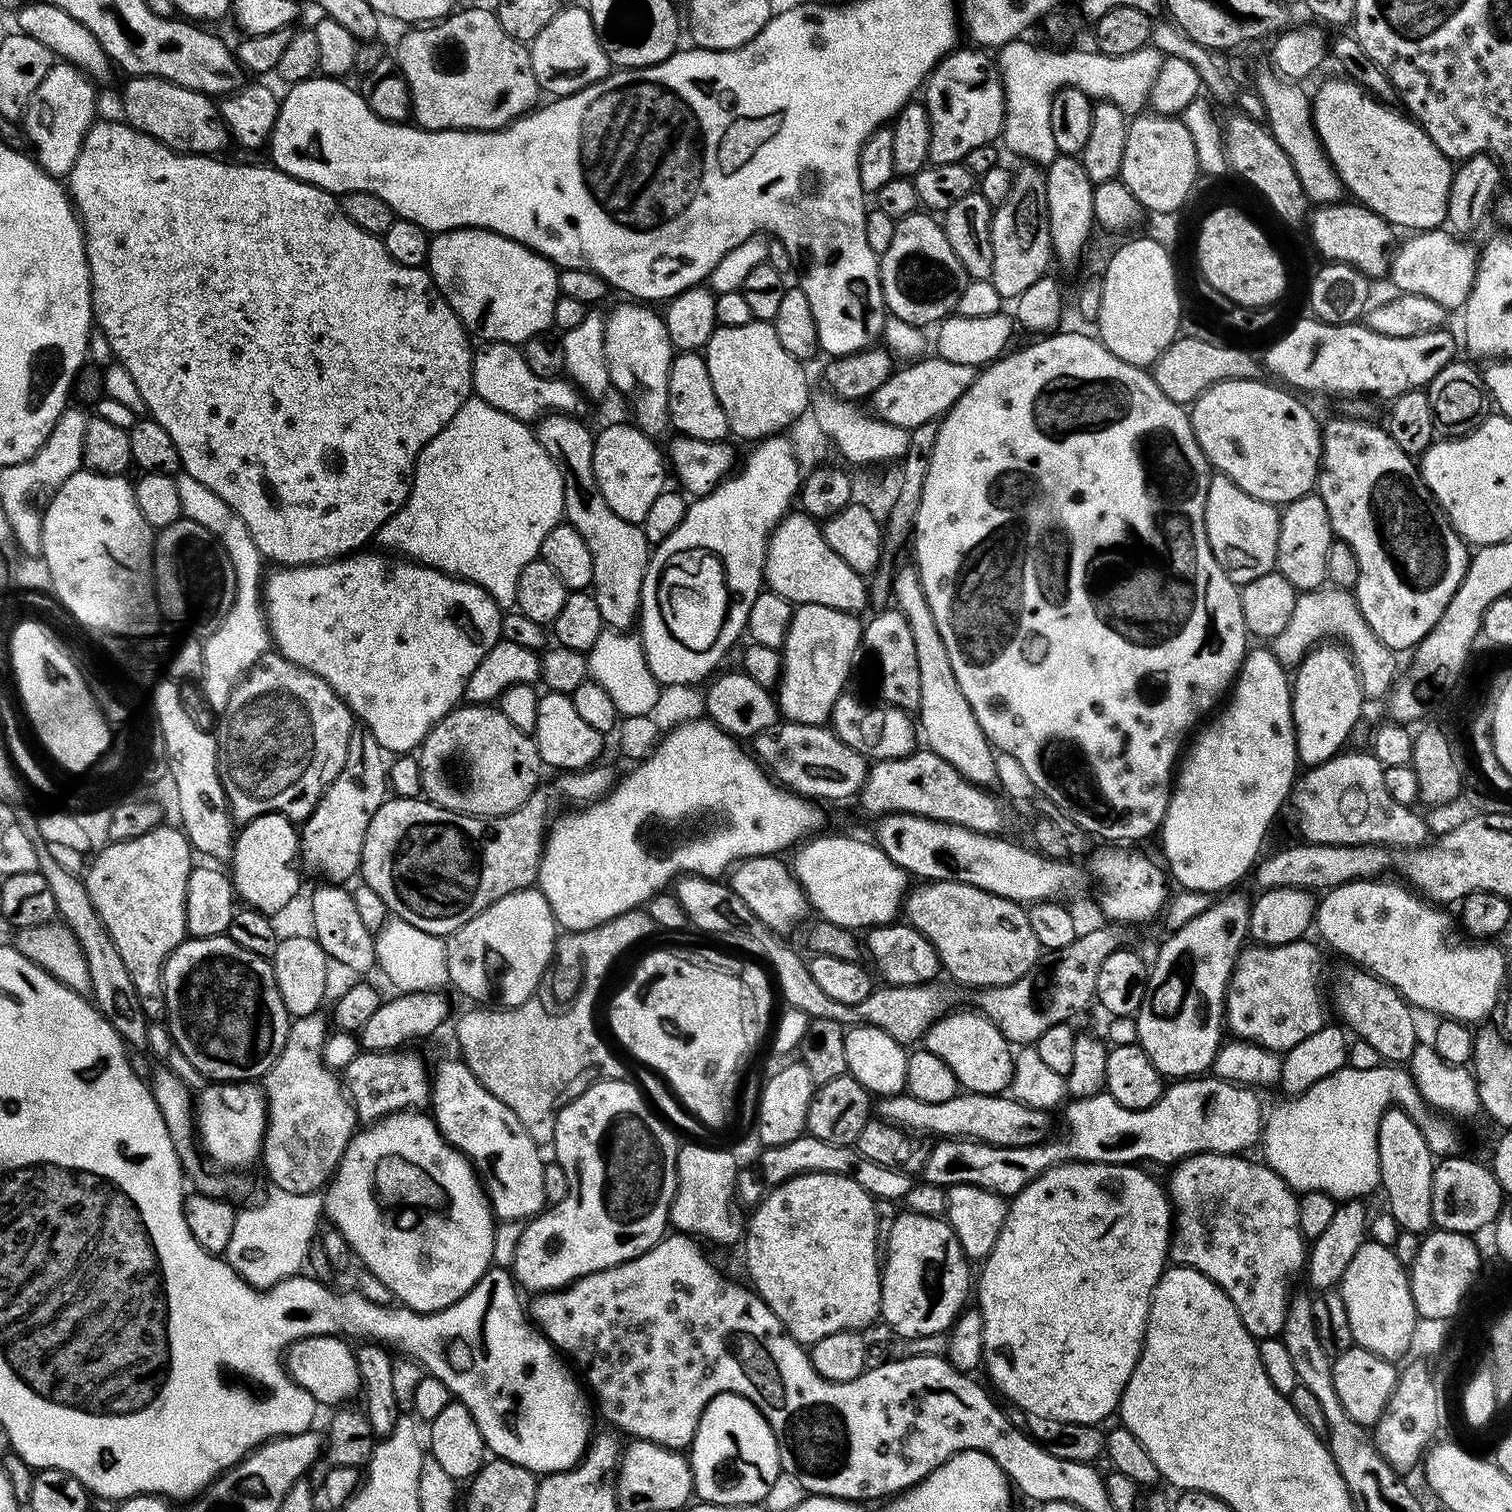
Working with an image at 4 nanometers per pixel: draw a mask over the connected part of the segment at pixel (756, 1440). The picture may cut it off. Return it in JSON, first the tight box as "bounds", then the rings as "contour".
{"bounds":[690,1392,781,1504],"contour":[[[727,1392],[708,1403],[690,1445],[692,1486],[706,1504],[759,1504],[781,1476],[778,1442],[766,1418],[744,1396]]]}

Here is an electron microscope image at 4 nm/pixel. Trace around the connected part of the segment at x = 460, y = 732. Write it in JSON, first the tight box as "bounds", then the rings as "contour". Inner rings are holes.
{"bounds":[418,703,541,816],"contour":[[[465,703],[447,712],[426,734],[418,759],[423,795],[464,816],[510,814],[521,808],[541,783],[535,739],[513,726],[496,706]]]}

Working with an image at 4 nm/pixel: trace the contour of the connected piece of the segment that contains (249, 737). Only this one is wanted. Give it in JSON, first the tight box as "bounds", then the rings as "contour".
{"bounds":[214,650,354,822],"contour":[[[269,650],[265,652],[262,658],[258,658],[254,667],[234,686],[223,712],[219,713],[218,720],[220,720],[220,725],[214,728],[216,765],[218,766],[218,774],[222,778],[224,793],[228,799],[228,808],[232,811],[233,821],[236,822],[247,822],[271,812],[282,814],[293,822],[307,820],[318,806],[318,802],[324,791],[330,786],[330,782],[334,782],[334,778],[338,778],[342,766],[346,766],[346,750],[350,750],[350,734],[354,727],[352,711],[348,709],[346,702],[325,680],[318,678],[318,674],[290,662],[275,650]]]}

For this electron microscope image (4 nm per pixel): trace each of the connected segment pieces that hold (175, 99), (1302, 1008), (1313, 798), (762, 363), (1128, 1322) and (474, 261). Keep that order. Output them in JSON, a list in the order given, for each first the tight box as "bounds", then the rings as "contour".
[{"bounds":[120,75,230,156],"contour":[[[129,75],[127,79],[120,92],[120,108],[124,111],[123,119],[132,128],[152,136],[175,152],[194,156],[220,154],[230,144],[228,128],[213,97],[157,76]]]},{"bounds":[1224,939,1326,1050],"contour":[[[1311,939],[1295,940],[1277,948],[1267,946],[1245,947],[1236,959],[1224,1004],[1227,1031],[1235,1039],[1246,1040],[1273,1050],[1287,1050],[1298,1046],[1302,1038],[1318,1034],[1326,1023],[1324,996],[1320,993],[1320,952],[1311,944]]]},{"bounds":[1290,751,1429,849],"contour":[[[1341,751],[1326,762],[1311,765],[1292,786],[1290,809],[1300,831],[1299,839],[1309,844],[1330,846],[1384,845],[1389,849],[1418,848],[1429,843],[1428,824],[1409,805],[1399,804],[1386,790],[1385,767],[1371,751]]]},{"bounds":[702,319,810,442],"contour":[[[752,319],[746,326],[716,327],[710,334],[708,343],[703,347],[702,355],[706,362],[706,370],[710,370],[710,382],[714,382],[714,394],[718,394],[718,402],[722,402],[722,410],[726,410],[728,430],[733,437],[737,436],[740,440],[748,440],[747,442],[759,442],[765,440],[767,436],[775,436],[788,430],[784,428],[790,427],[803,412],[805,415],[805,413],[809,411],[810,395],[808,396],[808,376],[804,373],[805,365],[801,363],[801,361],[795,360],[795,358],[786,350],[786,346],[782,346],[782,342],[778,342],[776,329],[772,327],[769,321]]]},{"bounds":[978,1162,1174,1425],"contour":[[[1073,1162],[1070,1164],[1059,1164],[1050,1170],[1046,1170],[1042,1174],[1034,1177],[1017,1196],[1011,1197],[1008,1204],[1008,1213],[1004,1219],[1002,1230],[998,1234],[998,1242],[994,1242],[994,1250],[990,1250],[990,1254],[982,1261],[984,1268],[978,1272],[978,1280],[984,1283],[984,1292],[988,1296],[1016,1296],[1016,1316],[1011,1316],[1010,1313],[996,1312],[993,1316],[987,1317],[984,1325],[984,1358],[986,1361],[986,1369],[996,1380],[1009,1380],[1010,1383],[1016,1384],[1016,1400],[1014,1400],[1015,1407],[1026,1410],[1030,1414],[1043,1414],[1045,1418],[1054,1418],[1058,1422],[1065,1424],[1066,1422],[1078,1422],[1079,1424],[1095,1424],[1099,1425],[1100,1420],[1104,1420],[1108,1415],[1115,1413],[1120,1407],[1120,1399],[1126,1390],[1126,1382],[1130,1382],[1130,1374],[1134,1374],[1134,1366],[1140,1357],[1140,1351],[1144,1345],[1144,1331],[1148,1325],[1148,1311],[1150,1310],[1150,1302],[1154,1294],[1154,1286],[1160,1281],[1160,1275],[1164,1272],[1166,1265],[1169,1263],[1170,1257],[1168,1254],[1168,1246],[1172,1242],[1172,1229],[1174,1227],[1174,1213],[1172,1211],[1171,1203],[1168,1199],[1168,1194],[1163,1183],[1160,1184],[1152,1176],[1147,1176],[1143,1172],[1143,1167],[1133,1166],[1130,1164],[1082,1164]]]},{"bounds":[426,228,561,346],"contour":[[[454,228],[429,239],[426,267],[436,283],[436,289],[455,310],[465,329],[473,337],[481,336],[481,341],[520,346],[531,336],[548,332],[553,327],[555,302],[561,296],[557,265],[524,244],[490,232],[487,228]]]}]

